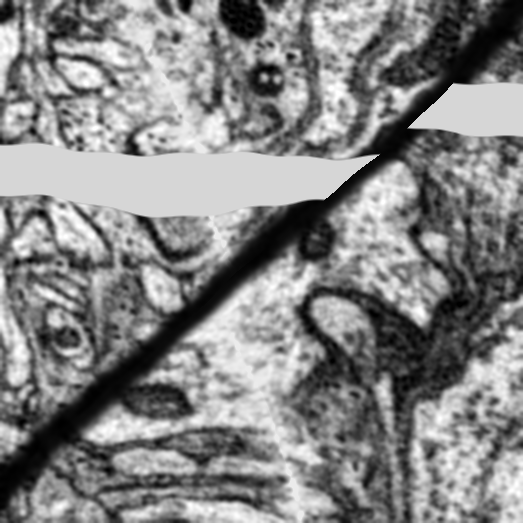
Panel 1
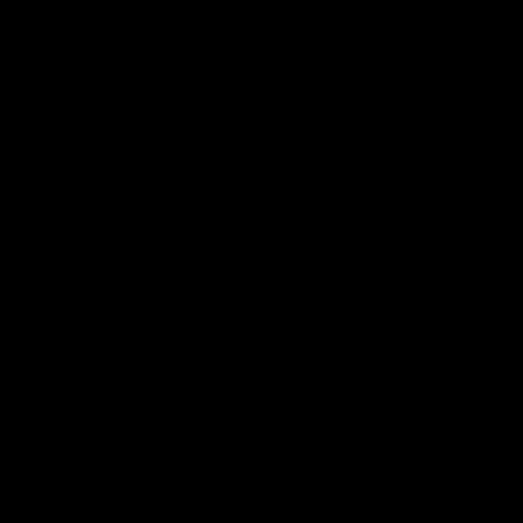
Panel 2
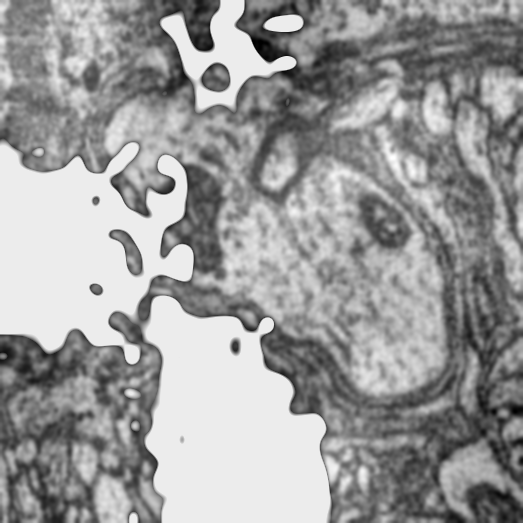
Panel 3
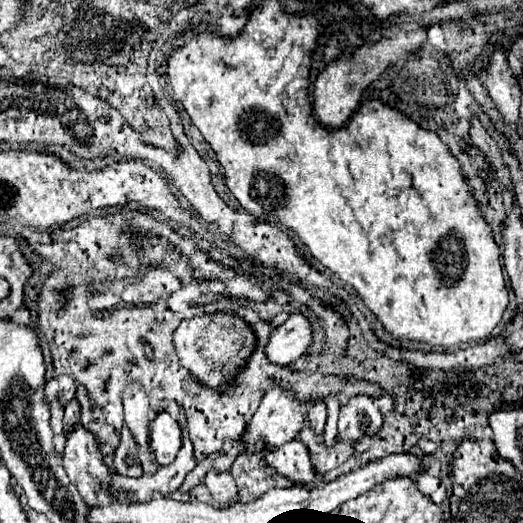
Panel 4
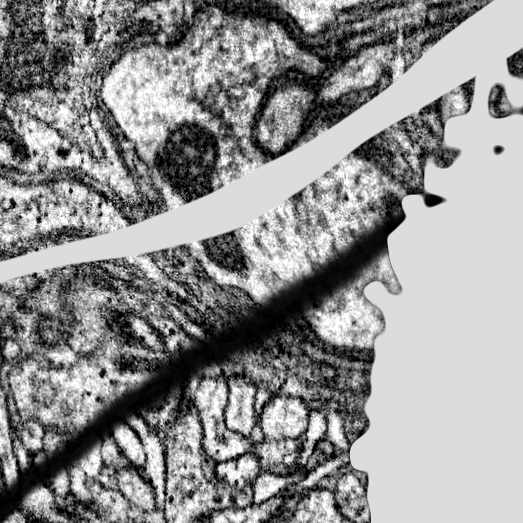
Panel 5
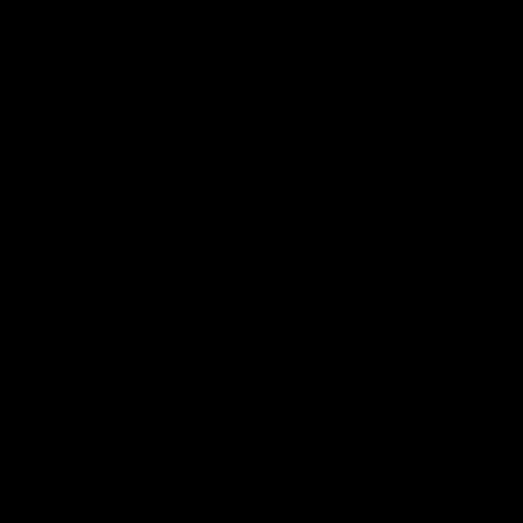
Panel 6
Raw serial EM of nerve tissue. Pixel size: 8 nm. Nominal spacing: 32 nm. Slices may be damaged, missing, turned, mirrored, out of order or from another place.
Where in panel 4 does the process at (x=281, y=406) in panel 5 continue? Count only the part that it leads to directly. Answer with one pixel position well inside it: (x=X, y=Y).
(x=358, y=418)

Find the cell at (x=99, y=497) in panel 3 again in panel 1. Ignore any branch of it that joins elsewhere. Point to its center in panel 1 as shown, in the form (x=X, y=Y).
(x=80, y=74)

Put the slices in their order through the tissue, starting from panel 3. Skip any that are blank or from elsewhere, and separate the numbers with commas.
3, 5, 4, 1

